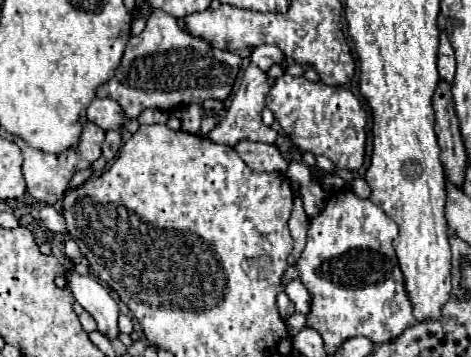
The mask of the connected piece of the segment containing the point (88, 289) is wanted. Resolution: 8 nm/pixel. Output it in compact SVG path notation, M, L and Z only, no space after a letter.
M68 269L68 285L76 303L80 303L98 323L98 331L108 339L118 337L118 305L110 291L92 275L78 275Z

